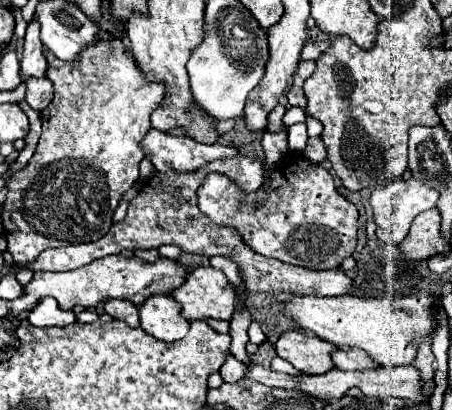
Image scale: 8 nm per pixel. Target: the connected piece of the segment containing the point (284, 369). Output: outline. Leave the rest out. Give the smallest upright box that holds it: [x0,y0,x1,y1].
[271,357,299,375]

